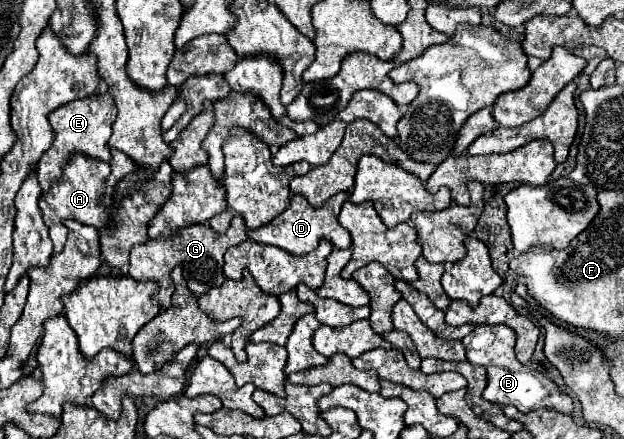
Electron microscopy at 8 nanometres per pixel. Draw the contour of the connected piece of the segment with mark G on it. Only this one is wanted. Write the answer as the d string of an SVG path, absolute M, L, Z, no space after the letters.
M236 216L230 224L230 228L224 232L224 234L218 234L214 232L210 226L204 226L204 224L194 224L194 226L188 226L184 230L180 230L178 234L174 234L170 240L148 240L146 244L138 244L132 248L130 252L130 276L138 282L144 282L144 280L154 280L158 284L158 290L154 292L154 300L160 304L160 308L168 308L170 306L170 296L174 292L174 284L170 280L170 272L176 268L176 266L182 266L182 272L184 272L184 278L188 282L188 288L196 294L196 296L202 296L206 294L210 288L218 288L224 284L224 272L222 272L222 266L224 266L224 252L230 248L230 246L236 246L240 244L242 240L246 240L248 234L246 234L246 224L240 216Z

